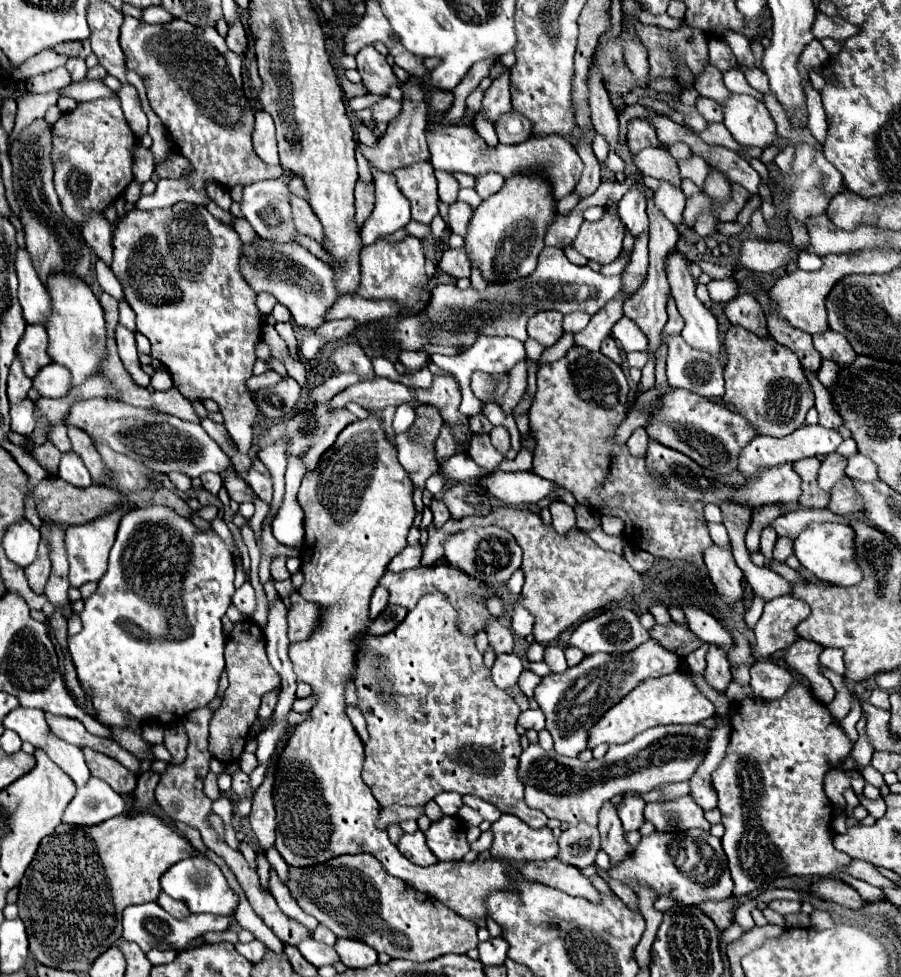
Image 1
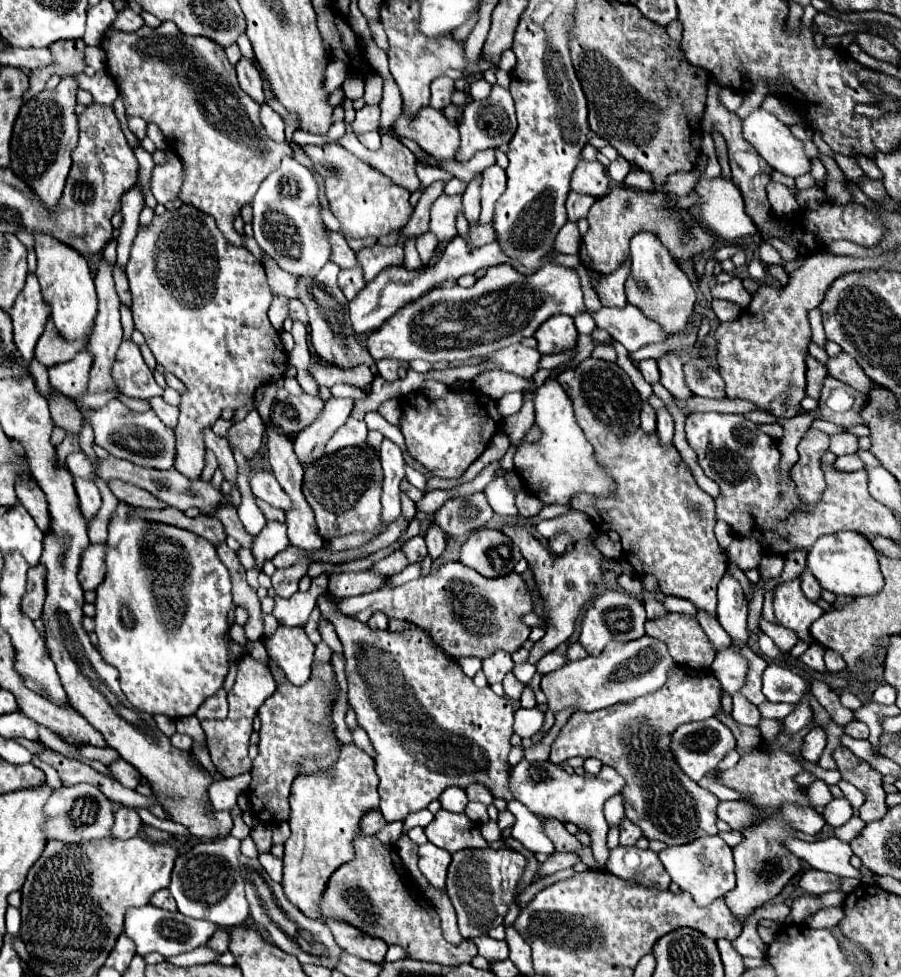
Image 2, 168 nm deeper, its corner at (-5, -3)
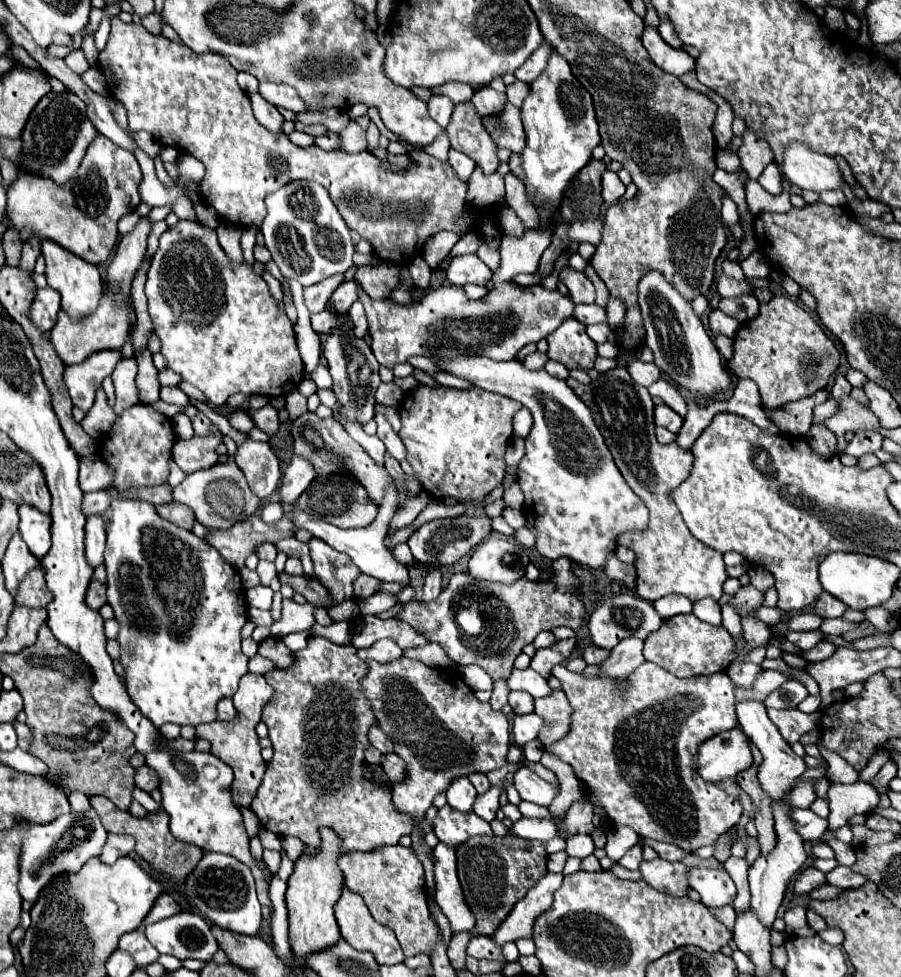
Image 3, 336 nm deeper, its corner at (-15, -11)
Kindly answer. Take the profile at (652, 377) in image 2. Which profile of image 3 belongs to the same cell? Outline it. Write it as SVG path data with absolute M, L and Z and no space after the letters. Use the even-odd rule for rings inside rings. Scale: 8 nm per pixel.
M657 379L657 381L649 387L649 393L651 393L651 397L661 397L663 403L667 403L667 405L669 405L673 411L677 411L681 417L685 417L685 413L687 413L685 399L681 397L679 389L677 389L673 383L669 383L669 381L665 381L665 379Z

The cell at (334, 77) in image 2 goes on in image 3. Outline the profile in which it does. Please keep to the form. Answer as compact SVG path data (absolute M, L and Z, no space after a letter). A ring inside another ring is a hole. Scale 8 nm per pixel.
M261 81L259 83L259 93L273 105L277 107L285 107L297 113L305 113L309 111L307 103L303 103L303 99L299 99L297 91L287 85L287 83L273 83L273 81Z

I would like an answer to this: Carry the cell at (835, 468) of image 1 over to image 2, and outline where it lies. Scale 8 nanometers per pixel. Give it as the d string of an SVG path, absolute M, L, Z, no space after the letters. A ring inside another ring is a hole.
M853 453L853 455L843 455L843 457L837 457L835 467L837 467L839 471L857 471L857 469L863 467L863 461L859 459L857 453Z

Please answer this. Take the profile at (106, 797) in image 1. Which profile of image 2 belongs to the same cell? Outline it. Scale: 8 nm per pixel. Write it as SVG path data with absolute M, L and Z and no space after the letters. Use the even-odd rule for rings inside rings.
M89 783L61 787L53 791L43 813L45 813L43 833L47 841L55 839L63 843L79 843L79 841L103 839L103 837L109 837L109 829L113 825L113 811L111 811L109 799Z

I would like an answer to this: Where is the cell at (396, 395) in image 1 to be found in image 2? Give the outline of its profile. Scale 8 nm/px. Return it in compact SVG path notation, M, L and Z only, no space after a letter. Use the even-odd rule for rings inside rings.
M331 397L325 403L323 415L313 425L309 425L305 431L295 435L295 439L293 439L293 449L295 449L299 463L307 465L307 463L313 463L315 459L319 459L323 455L327 441L347 421L351 409L353 409L351 399Z

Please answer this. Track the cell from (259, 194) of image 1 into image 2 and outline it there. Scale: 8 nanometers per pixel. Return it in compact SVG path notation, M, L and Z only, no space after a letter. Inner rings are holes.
M285 157L281 167L267 175L253 199L253 231L259 247L283 271L295 277L313 277L331 259L329 231L321 219L321 205L317 193L319 189L313 173L305 165L297 163L293 157ZM285 179L287 193L283 187Z

